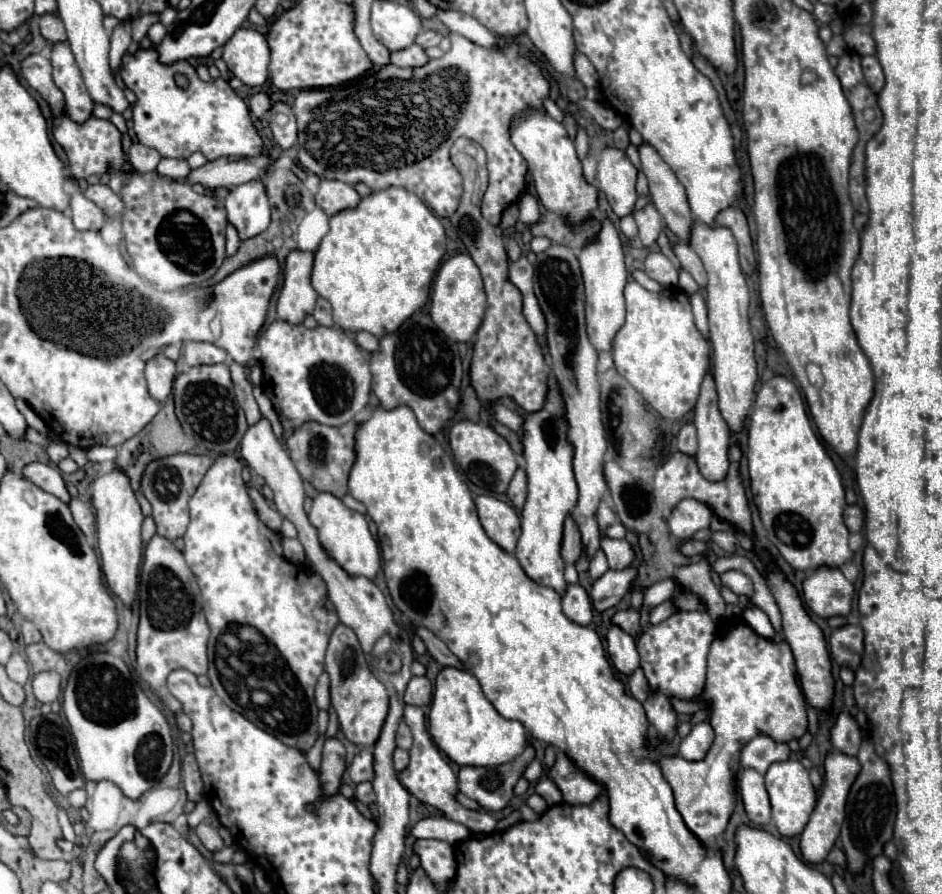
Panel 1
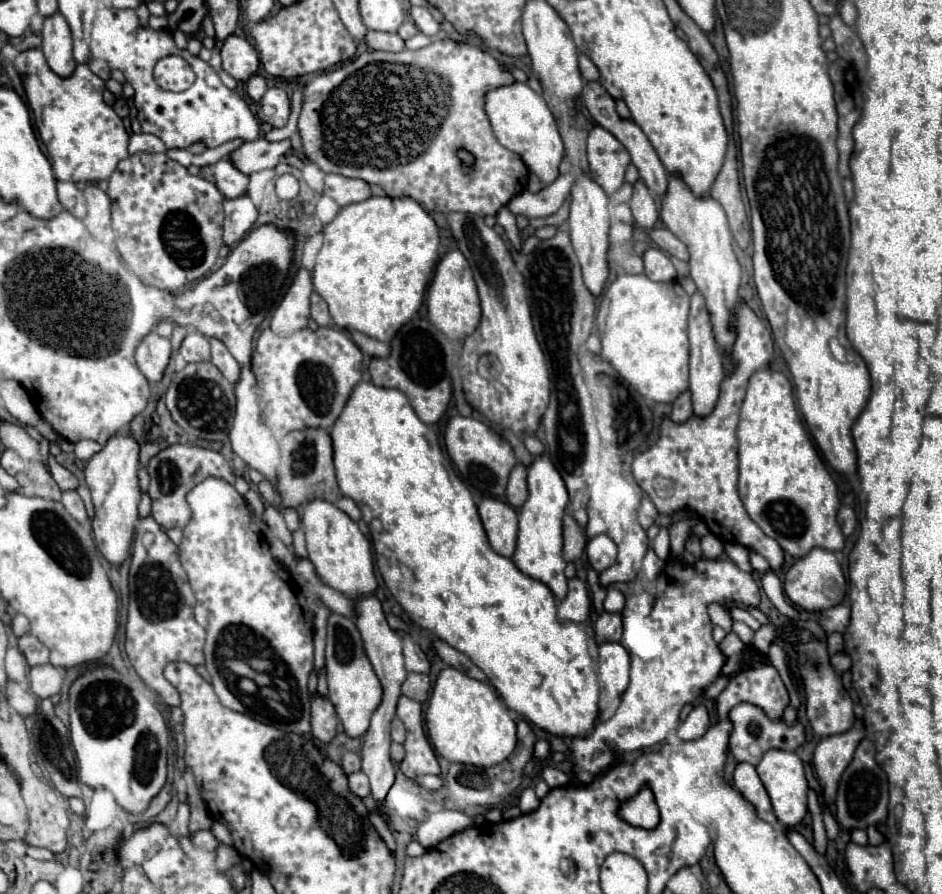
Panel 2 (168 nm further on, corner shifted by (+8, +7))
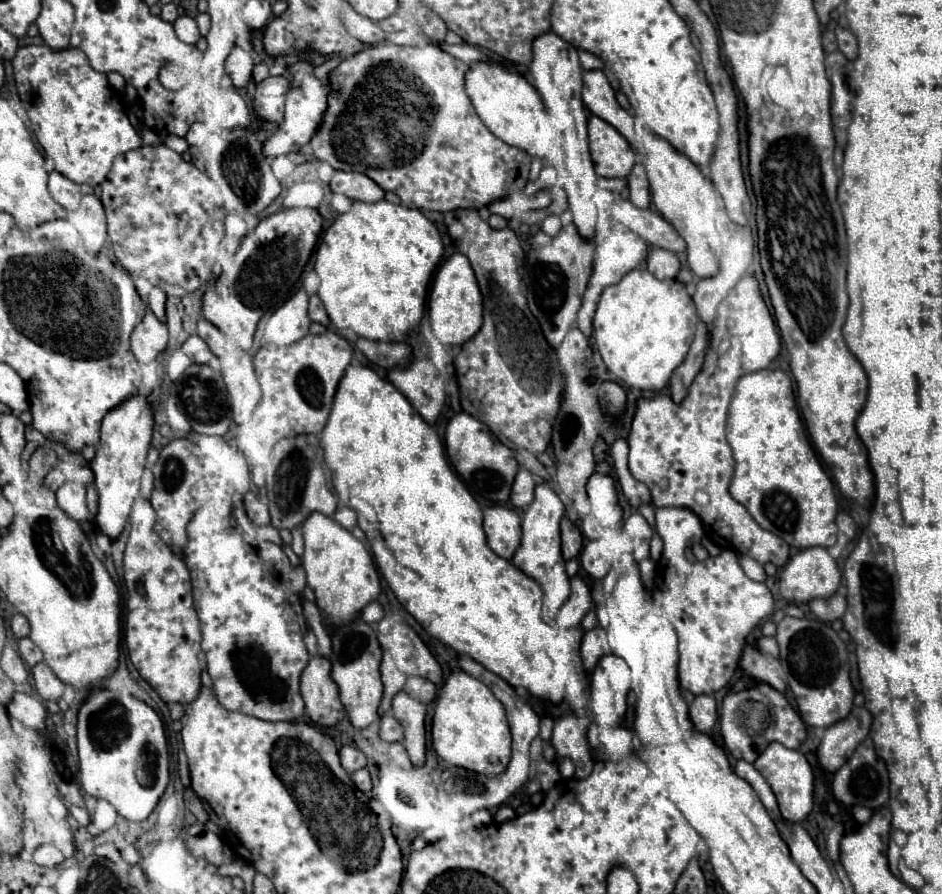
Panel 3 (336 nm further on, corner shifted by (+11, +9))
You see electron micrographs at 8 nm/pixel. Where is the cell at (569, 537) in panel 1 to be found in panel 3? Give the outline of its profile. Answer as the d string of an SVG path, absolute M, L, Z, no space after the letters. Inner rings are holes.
M569 517L561 519L561 539L563 539L563 559L565 561L575 559L583 549L585 537Z

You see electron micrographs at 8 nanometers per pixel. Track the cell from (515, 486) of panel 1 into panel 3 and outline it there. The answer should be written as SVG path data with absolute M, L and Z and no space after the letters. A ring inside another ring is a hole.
M519 469L513 487L511 487L511 503L519 509L527 507L533 501L533 489L535 489L535 479L527 469Z

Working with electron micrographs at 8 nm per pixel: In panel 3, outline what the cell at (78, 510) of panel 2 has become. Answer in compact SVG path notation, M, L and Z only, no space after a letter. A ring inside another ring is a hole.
M69 481L57 489L57 505L79 523L85 523L91 517L85 505L85 487L77 481Z

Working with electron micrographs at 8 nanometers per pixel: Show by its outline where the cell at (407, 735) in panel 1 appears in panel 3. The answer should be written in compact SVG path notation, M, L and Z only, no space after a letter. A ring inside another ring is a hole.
M391 713L381 717L381 727L379 727L379 737L387 743L393 741L403 741L403 727L399 725L399 721L395 721L395 717Z

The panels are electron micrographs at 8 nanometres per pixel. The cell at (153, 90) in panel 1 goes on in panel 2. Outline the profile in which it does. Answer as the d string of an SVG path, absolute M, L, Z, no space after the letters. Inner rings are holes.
M102 5L96 13L92 25L92 41L90 41L90 69L101 79L107 80L112 69L122 71L126 81L134 87L134 105L138 109L138 121L144 133L152 133L160 137L168 149L180 147L186 149L196 141L204 141L208 147L218 147L230 139L254 141L260 135L260 125L252 115L248 103L220 81L220 77L210 69L206 61L196 55L190 55L186 49L178 49L174 45L172 33L166 29L154 31L150 27L138 25L138 15L132 9L116 9L110 5ZM168 55L180 55L190 63L196 73L196 83L184 93L172 93L158 87L154 81L152 69L158 59Z

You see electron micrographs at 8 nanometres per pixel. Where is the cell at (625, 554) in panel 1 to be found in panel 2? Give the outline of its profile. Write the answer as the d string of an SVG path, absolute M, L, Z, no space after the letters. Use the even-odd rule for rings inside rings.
M598 535L588 541L586 555L590 561L590 567L598 573L608 569L616 563L616 543L608 535Z

